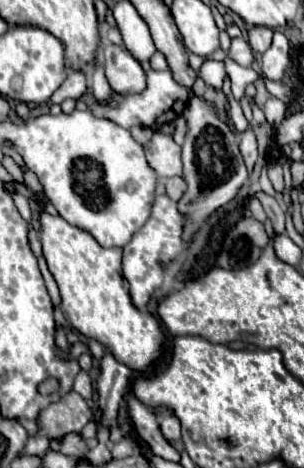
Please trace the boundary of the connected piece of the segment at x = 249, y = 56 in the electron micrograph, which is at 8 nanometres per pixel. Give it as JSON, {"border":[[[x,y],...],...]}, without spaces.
{"border":[[[233,38],[231,50],[229,50],[227,56],[233,58],[241,66],[251,66],[251,62],[253,62],[253,50],[243,38]]]}

